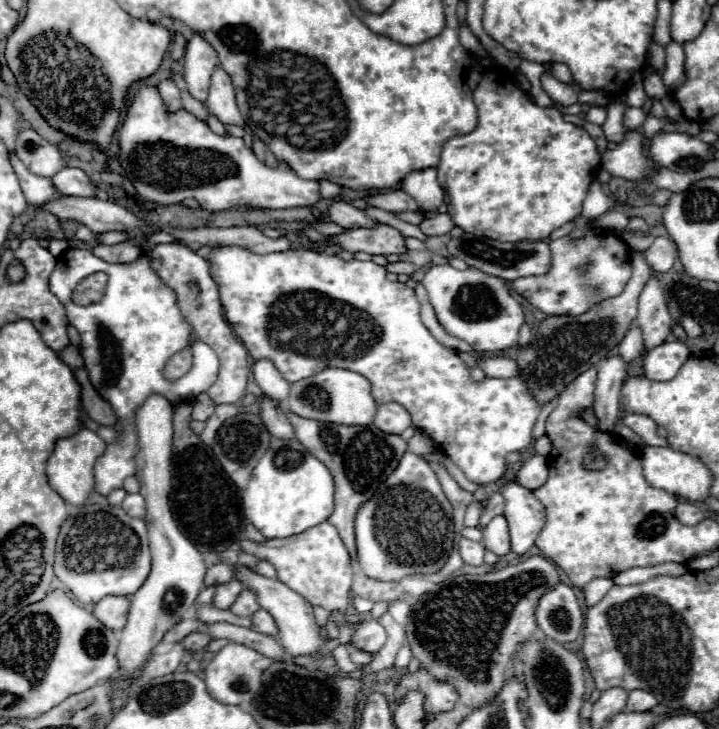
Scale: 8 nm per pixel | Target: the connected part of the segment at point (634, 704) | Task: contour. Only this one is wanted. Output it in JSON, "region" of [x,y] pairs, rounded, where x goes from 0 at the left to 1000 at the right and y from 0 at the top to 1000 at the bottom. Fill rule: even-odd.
{"region":[[[880,947],[872,957],[872,971],[875,977],[897,977],[897,974],[905,974],[914,968],[914,960],[911,955],[905,955],[905,949],[897,949],[897,947]]]}

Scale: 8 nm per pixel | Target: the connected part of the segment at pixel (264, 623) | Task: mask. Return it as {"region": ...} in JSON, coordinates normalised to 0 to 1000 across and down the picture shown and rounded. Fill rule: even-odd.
{"region":[[[357,837],[352,842],[352,861],[363,870],[374,870],[374,872],[385,872],[385,856],[380,850],[380,845],[371,837]]]}

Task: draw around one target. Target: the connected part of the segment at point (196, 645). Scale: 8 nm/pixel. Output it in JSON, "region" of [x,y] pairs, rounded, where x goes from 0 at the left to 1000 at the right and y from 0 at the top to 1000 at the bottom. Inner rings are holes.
{"region":[[[268,867],[255,878],[255,886],[260,892],[282,892],[291,883],[291,878],[293,878],[293,872],[288,867]]]}

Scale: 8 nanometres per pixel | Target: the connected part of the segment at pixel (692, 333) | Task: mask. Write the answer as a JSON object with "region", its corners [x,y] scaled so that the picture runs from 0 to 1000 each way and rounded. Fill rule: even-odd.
{"region":[[[947,433],[944,436],[944,447],[950,447],[950,453],[955,455],[958,464],[969,464],[975,458],[975,447],[961,433]]]}

